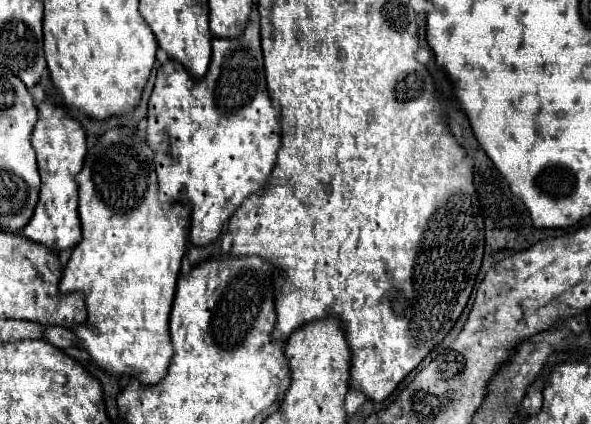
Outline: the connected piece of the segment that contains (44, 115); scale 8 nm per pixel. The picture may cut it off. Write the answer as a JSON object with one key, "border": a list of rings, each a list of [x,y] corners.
{"border":[[[45,97],[39,105],[39,117],[31,135],[31,143],[37,153],[37,165],[41,175],[41,193],[31,221],[23,227],[23,235],[31,241],[45,243],[53,251],[73,249],[81,241],[81,223],[77,211],[77,183],[75,175],[83,167],[85,159],[85,131],[77,119],[73,119],[53,99]]]}

